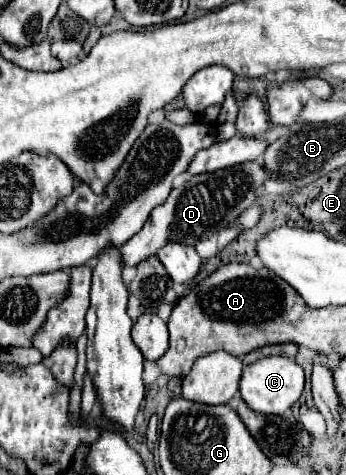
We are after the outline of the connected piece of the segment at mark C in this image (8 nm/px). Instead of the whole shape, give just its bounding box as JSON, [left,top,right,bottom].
[239,356,305,416]

